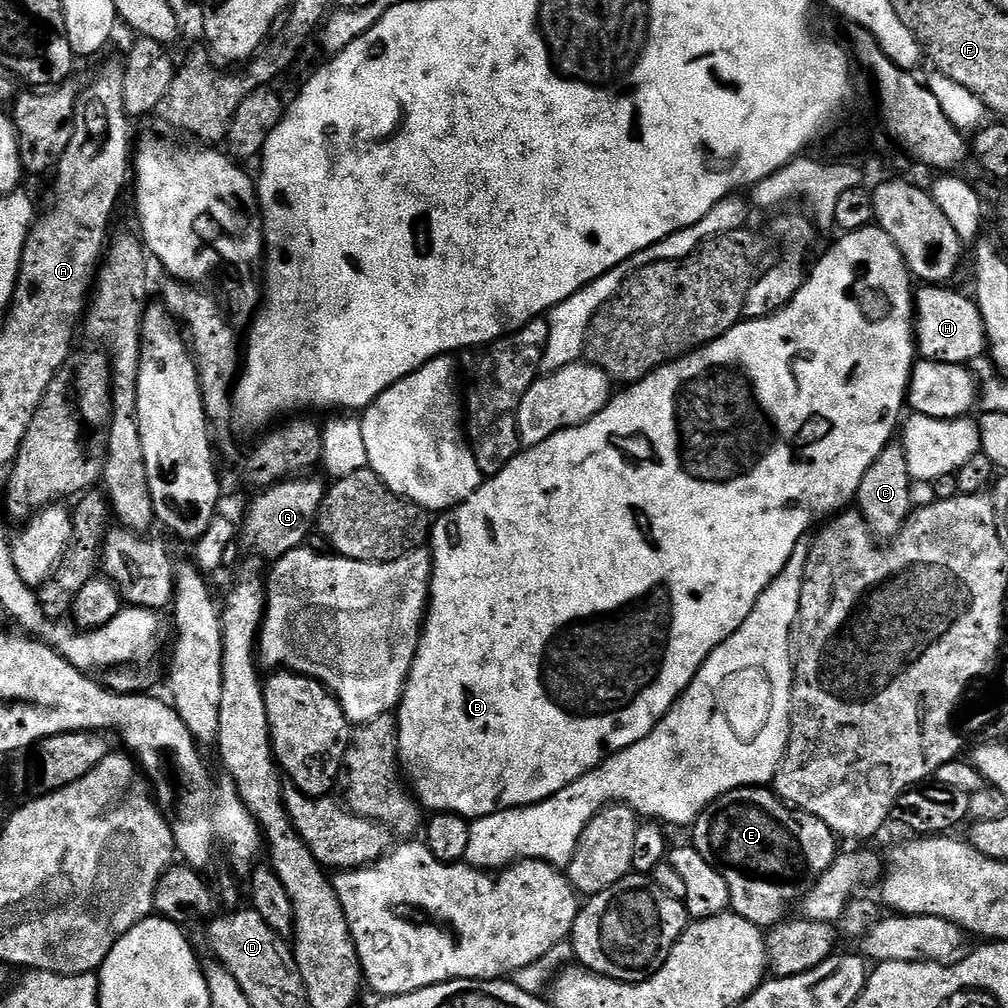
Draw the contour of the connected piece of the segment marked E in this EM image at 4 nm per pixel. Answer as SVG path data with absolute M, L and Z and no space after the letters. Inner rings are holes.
M768 786L739 788L738 790L730 790L724 796L719 796L713 804L705 808L704 812L696 819L695 824L691 825L690 832L692 832L691 847L696 848L698 854L702 854L702 858L706 858L706 862L710 862L710 866L714 866L722 874L722 878L726 878L726 886L730 886L731 911L742 918L746 918L746 922L754 922L754 926L758 926L762 930L773 928L774 925L779 924L781 920L785 919L789 915L788 907L795 900L796 903L803 901L808 889L816 885L816 880L819 876L826 874L826 870L830 870L830 866L838 855L838 847L836 848L838 837L836 833L830 830L830 826L826 826L826 822L822 822L822 818L785 804L776 795L775 791Z

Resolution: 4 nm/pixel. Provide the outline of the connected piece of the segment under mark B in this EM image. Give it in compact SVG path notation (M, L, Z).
M879 226L845 232L839 238L841 240L813 268L811 265L804 285L781 312L775 312L773 316L761 320L741 319L740 323L735 324L729 332L722 334L722 338L710 342L704 348L697 348L696 351L674 362L664 364L636 384L627 385L620 390L624 392L617 391L608 405L598 414L594 414L594 418L590 418L585 424L562 430L546 438L546 442L525 447L502 470L498 470L498 474L487 477L480 488L474 490L474 494L470 494L468 500L435 517L430 535L432 594L424 617L424 630L420 633L418 654L414 658L414 666L408 675L408 682L404 685L404 696L400 699L396 716L400 767L421 809L432 814L453 812L456 816L477 818L503 812L506 808L537 804L558 794L558 790L570 786L570 782L582 778L582 774L597 768L607 756L621 752L626 746L634 746L634 742L646 738L646 734L650 734L650 730L654 730L659 720L670 711L672 703L687 690L710 653L722 642L726 642L726 638L730 638L730 634L734 634L734 630L738 630L742 622L746 622L750 610L754 610L754 602L758 602L762 590L766 590L766 586L774 582L774 578L783 570L786 562L790 562L790 554L794 554L794 546L798 546L805 539L804 535L807 534L808 527L815 520L823 521L847 509L855 501L856 492L862 486L862 478L866 478L870 466L874 466L884 447L893 443L895 436L892 435L895 432L897 435L906 412L908 384L912 381L912 368L918 359L918 345L914 331L914 287L912 288L914 277L908 271L898 246L890 242L890 234L886 234Z

